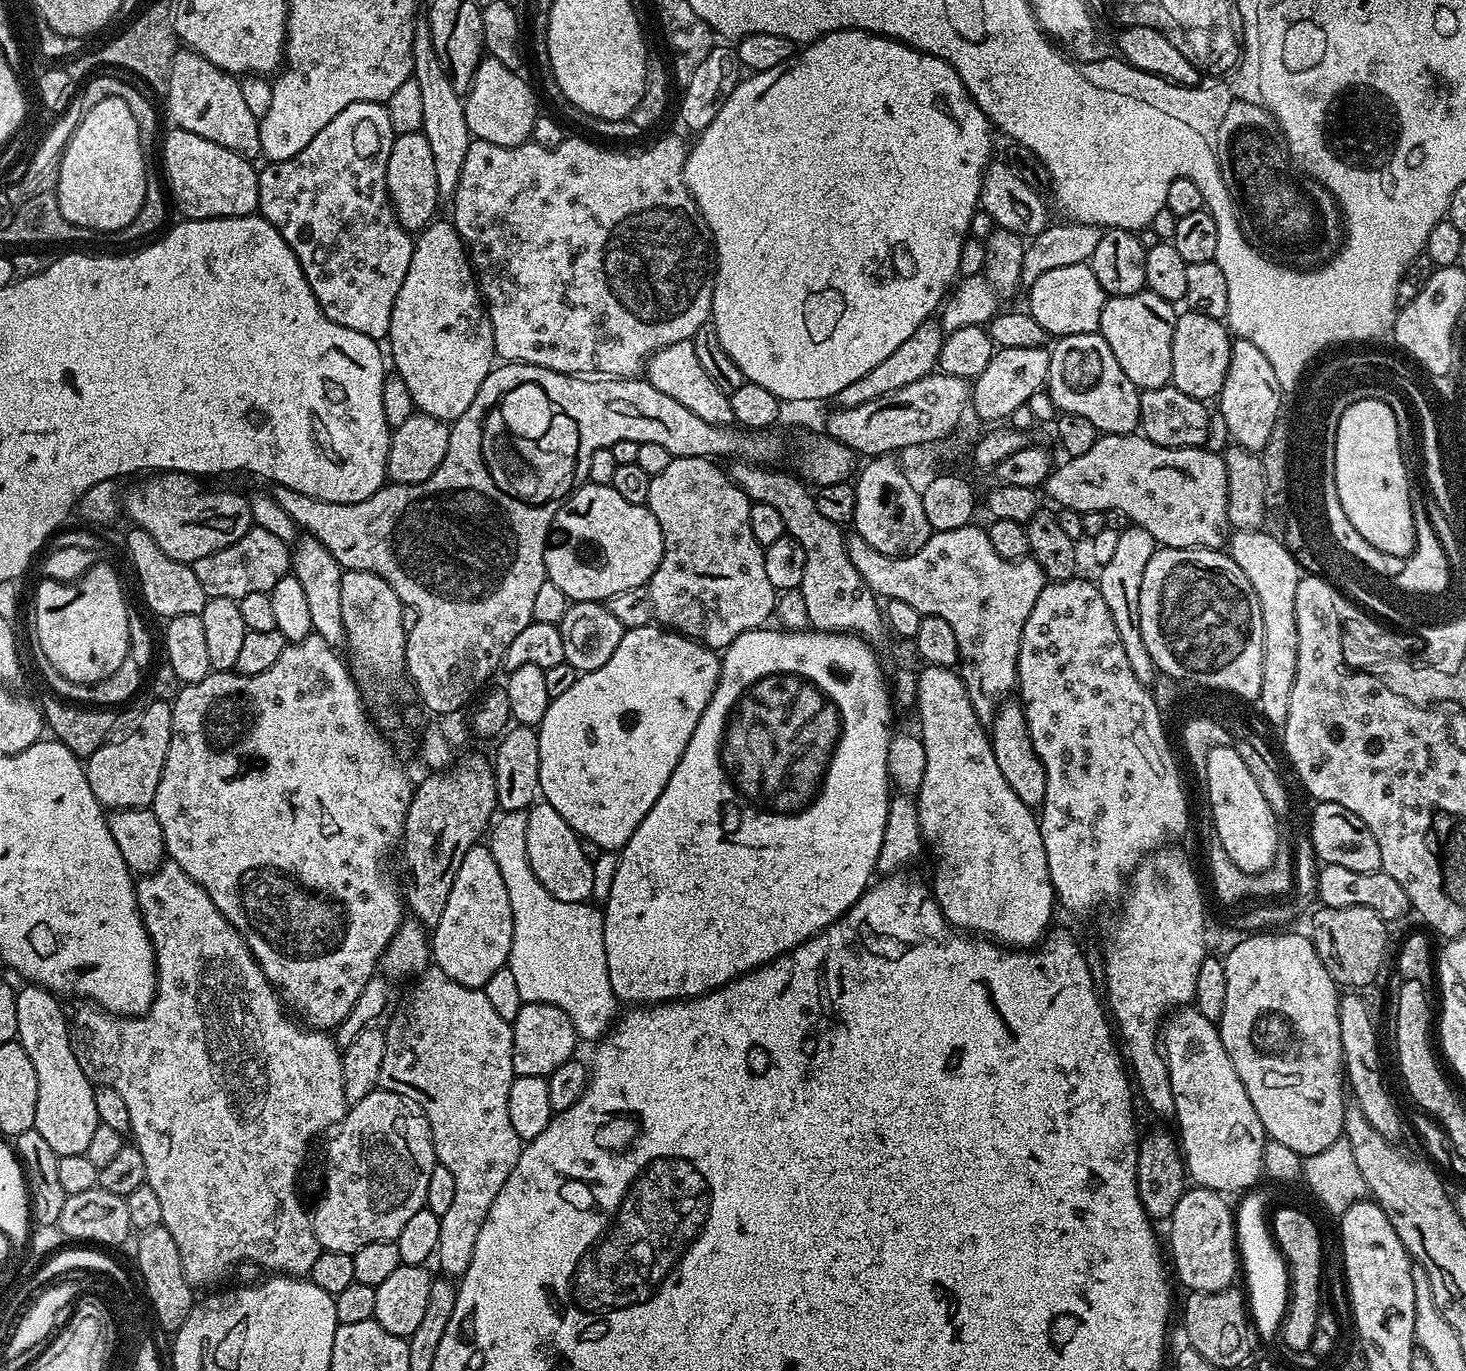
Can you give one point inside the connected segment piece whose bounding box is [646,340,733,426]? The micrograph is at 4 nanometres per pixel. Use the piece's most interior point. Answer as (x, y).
(675, 370)

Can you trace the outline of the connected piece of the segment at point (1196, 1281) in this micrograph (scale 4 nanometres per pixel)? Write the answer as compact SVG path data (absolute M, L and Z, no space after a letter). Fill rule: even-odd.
M1189 1187L1178 1198L1178 1206L1174 1206L1174 1214L1170 1221L1172 1229L1168 1232L1168 1244L1172 1247L1170 1264L1176 1267L1176 1276L1185 1284L1188 1292L1217 1292L1233 1287L1235 1276L1238 1276L1238 1247L1236 1242L1236 1221L1234 1208L1228 1205L1223 1195L1209 1188Z

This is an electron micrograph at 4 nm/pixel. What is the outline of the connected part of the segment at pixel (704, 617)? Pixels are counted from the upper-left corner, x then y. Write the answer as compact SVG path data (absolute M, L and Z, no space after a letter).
M677 456L662 474L652 477L647 507L658 518L664 539L664 557L646 589L657 625L698 640L707 648L723 650L738 634L765 627L776 611L778 589L770 586L764 549L750 530L753 501L732 481L731 475L707 456Z

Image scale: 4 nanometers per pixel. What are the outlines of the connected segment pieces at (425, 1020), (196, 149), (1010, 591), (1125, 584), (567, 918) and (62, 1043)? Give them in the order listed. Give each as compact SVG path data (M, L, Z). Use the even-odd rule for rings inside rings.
M429 966L424 969L423 972L419 973L415 977L416 985L413 986L412 989L408 992L408 997L404 1000L404 1005L401 1006L400 1009L397 1010L396 1013L393 1011L391 1013L392 1021L389 1022L388 1028L386 1027L386 1031L384 1032L384 1045L386 1046L386 1054L382 1054L382 1074L380 1075L380 1088L386 1092L393 1092L394 1094L398 1094L399 1096L405 1096L410 1103L415 1104L417 1108L420 1109L421 1112L424 1113L424 1117L426 1118L426 1122L430 1126L430 1130L432 1131L432 1145L434 1146L434 1150L436 1151L437 1161L442 1165L446 1166L446 1170L450 1170L450 1174L454 1174L454 1203L451 1204L450 1210L446 1210L446 1214L442 1214L440 1216L440 1229L438 1230L438 1246L436 1247L436 1255L435 1259L437 1261L440 1260L440 1268L445 1277L448 1278L459 1278L464 1275L464 1271L466 1270L466 1266L470 1266L470 1258L474 1254L474 1242L478 1242L478 1230L482 1230L482 1222L486 1222L486 1218L488 1217L488 1211L490 1210L490 1206L494 1202L494 1198L498 1198L498 1190L502 1190L502 1186L506 1182L506 1178L510 1176L510 1170L514 1170L514 1166L518 1162L518 1158L520 1157L520 1150L522 1147L522 1141L518 1138L518 1133L514 1131L514 1125L510 1123L510 1106L508 1103L510 1102L510 1086L512 1085L513 1080L516 1079L517 1074L514 1070L514 1038L512 1037L512 1025L509 1021L506 1021L502 1018L502 1014L498 1014L498 1010L494 1010L494 1006L490 1006L490 998L486 998L486 994L484 993L483 988L471 988L470 986L464 986L459 984L454 980L454 978L448 976L441 968L435 966Z
M175 126L169 129L164 136L164 176L168 179L171 203L180 207L181 217L209 220L250 216L259 209L258 168L249 157L226 150L226 146L218 146L218 142L198 138L198 134L190 134L190 130Z
M970 523L958 530L933 532L916 553L894 558L874 550L857 534L849 535L846 541L854 570L862 574L862 580L877 597L906 602L914 606L914 610L918 610L921 616L937 616L949 623L954 630L954 639L958 642L958 673L965 684L970 706L980 722L988 722L1005 699L1004 694L1013 691L1022 626L1026 626L1026 618L1030 618L1030 610L1034 610L1034 602L1038 602L1038 594L1042 594L1046 577L1039 564L1031 558L1007 560L1000 557L991 545L987 531L983 527L976 527L975 523Z
M1129 526L1120 532L1118 547L1110 562L1099 569L1098 587L1102 598L1106 598L1106 606L1110 609L1110 618L1114 618L1114 626L1118 629L1118 638L1122 638L1122 650L1126 650L1126 658L1130 662L1130 670L1134 670L1134 678L1138 682L1151 686L1158 675L1156 663L1150 658L1150 650L1146 650L1146 642L1142 642L1140 615L1138 614L1138 598L1142 586L1142 574L1146 574L1146 565L1156 553L1158 545L1150 530L1142 530Z
M527 811L522 812L506 812L495 817L494 823L491 825L490 831L486 836L486 843L490 854L494 854L494 862L498 862L498 870L502 873L502 882L506 882L506 894L510 894L510 910L512 911L512 949L508 955L508 963L506 967L512 971L514 978L518 981L518 994L522 994L522 998L529 1004L554 1004L561 1008L570 1018L577 1037L581 1041L592 1040L596 1042L603 1037L604 1033L612 1026L614 1017L617 1015L616 1007L618 1001L616 995L612 992L610 986L610 978L608 977L608 967L606 966L606 946L604 945L604 913L599 907L591 908L591 903L571 904L570 902L562 902L558 898L548 892L546 886L542 884L536 877L534 870L530 864L530 858L527 854L527 828L526 818Z
M25 983L24 989L16 992L16 1013L18 1014L18 1026L16 1027L16 1040L30 1054L30 1062L38 1074L38 1110L36 1111L36 1126L38 1134L46 1138L50 1150L54 1150L57 1156L66 1154L84 1154L86 1146L90 1146L90 1137L100 1122L100 1115L94 1106L94 1085L86 1078L82 1066L78 1066L78 1058L74 1058L74 1050L70 1046L69 1017L64 1017L60 1009L61 1001L57 993L48 991L38 984Z

